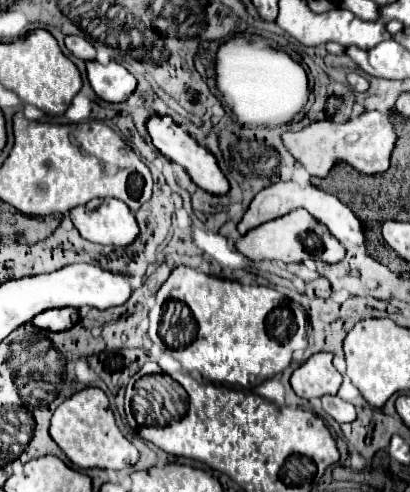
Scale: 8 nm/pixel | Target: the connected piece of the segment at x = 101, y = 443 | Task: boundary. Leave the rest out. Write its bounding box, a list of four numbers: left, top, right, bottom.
[50,388,138,470]

